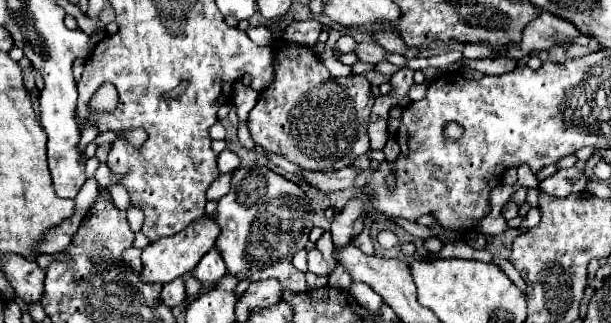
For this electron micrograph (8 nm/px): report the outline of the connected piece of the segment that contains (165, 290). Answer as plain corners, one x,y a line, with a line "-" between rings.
176,279
176,281
170,281
168,285
164,285
164,287
162,287
162,293
160,293
160,299
162,299
162,303
168,305
168,307
180,305
180,303
186,299
182,279

